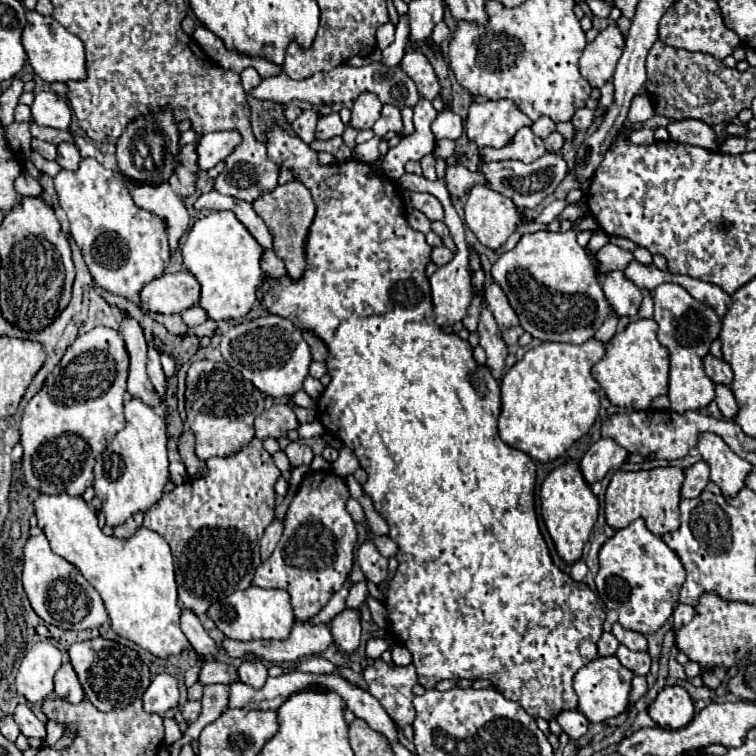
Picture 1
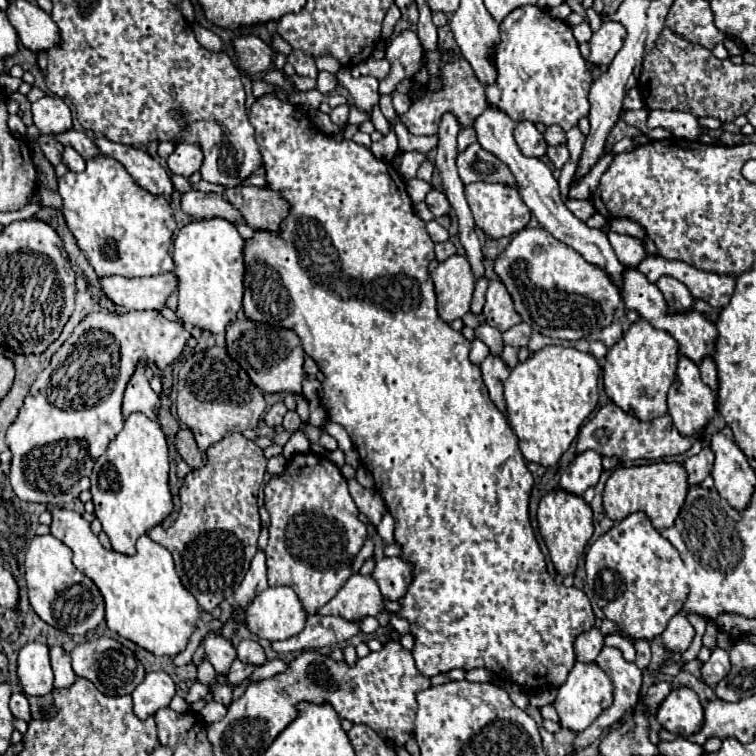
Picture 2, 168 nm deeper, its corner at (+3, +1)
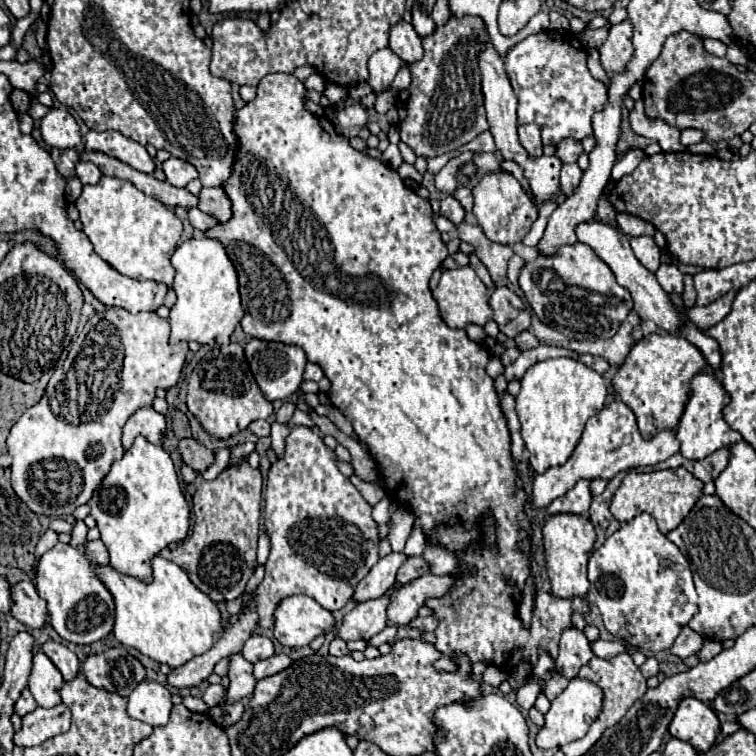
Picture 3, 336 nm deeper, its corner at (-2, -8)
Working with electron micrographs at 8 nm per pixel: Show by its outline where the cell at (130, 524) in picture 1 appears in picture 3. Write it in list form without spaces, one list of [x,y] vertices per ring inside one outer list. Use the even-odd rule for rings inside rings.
[[[98,539],[98,541],[92,541],[92,543],[86,543],[86,553],[92,561],[100,563],[100,565],[108,565],[110,563],[110,557],[108,557],[108,549],[106,545]]]

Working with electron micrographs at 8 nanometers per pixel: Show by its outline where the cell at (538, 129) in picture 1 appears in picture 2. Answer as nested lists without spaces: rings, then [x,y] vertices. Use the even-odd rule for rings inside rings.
[[[549,126],[547,132],[545,132],[545,142],[551,146],[551,144],[565,144],[567,138],[565,138],[565,130],[559,128],[559,126]]]

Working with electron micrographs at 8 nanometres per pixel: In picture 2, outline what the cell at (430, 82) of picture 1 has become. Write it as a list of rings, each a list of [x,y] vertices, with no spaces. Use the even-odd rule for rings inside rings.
[[[403,30],[389,42],[385,52],[387,60],[391,62],[391,72],[387,80],[379,84],[381,96],[391,94],[403,78],[413,78],[413,74],[421,68],[423,46],[419,44],[419,36],[415,36],[415,30]]]

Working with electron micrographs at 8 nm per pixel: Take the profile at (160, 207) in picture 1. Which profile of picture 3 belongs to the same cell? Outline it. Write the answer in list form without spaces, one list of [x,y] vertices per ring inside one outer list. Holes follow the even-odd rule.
[[[88,131],[86,149],[102,151],[110,157],[116,157],[118,161],[128,163],[130,167],[134,167],[136,171],[146,173],[146,175],[152,175],[156,171],[156,161],[148,155],[148,151],[140,143],[124,137],[118,131],[104,131],[104,133]]]

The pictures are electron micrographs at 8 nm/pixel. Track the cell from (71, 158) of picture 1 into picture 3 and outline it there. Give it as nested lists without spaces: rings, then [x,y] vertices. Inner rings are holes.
[[[80,161],[80,163],[76,165],[76,175],[78,175],[78,179],[86,185],[86,183],[96,183],[102,173],[100,173],[100,169],[98,169],[94,163],[84,163],[84,161]]]

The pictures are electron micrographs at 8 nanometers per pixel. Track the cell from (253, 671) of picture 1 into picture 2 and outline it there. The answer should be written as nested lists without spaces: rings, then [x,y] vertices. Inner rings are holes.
[[[241,640],[237,646],[237,658],[247,664],[257,664],[257,666],[265,664],[265,652],[261,644],[255,640]]]

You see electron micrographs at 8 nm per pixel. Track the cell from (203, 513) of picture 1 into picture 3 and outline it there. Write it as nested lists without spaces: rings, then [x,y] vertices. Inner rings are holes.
[[[248,457],[240,463],[228,465],[216,479],[208,481],[202,475],[196,477],[196,493],[192,497],[192,511],[194,511],[194,527],[192,533],[174,549],[162,549],[160,557],[176,563],[182,567],[190,581],[206,593],[214,603],[226,603],[242,597],[248,579],[254,573],[257,563],[258,521],[260,521],[260,487],[262,487],[262,473],[260,469],[250,467]]]

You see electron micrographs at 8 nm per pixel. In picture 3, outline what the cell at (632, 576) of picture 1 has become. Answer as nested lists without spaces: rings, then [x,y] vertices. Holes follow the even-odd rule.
[[[648,513],[622,523],[588,561],[588,597],[600,609],[606,629],[624,643],[642,651],[670,649],[678,633],[698,609],[688,559],[658,531]]]

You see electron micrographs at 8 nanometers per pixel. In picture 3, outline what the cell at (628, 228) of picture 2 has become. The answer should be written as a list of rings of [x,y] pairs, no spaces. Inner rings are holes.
[[[620,213],[616,217],[618,223],[618,231],[622,231],[628,237],[642,237],[642,235],[654,235],[656,229],[652,229],[652,225],[648,225],[646,221],[640,221],[640,217],[632,217],[628,213]]]

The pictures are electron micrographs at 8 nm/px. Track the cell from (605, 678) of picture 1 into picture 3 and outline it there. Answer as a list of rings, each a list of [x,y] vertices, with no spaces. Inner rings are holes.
[[[582,677],[570,679],[568,687],[552,701],[550,711],[544,715],[546,723],[540,729],[540,733],[536,735],[536,745],[540,749],[558,749],[570,741],[582,739],[588,733],[590,725],[598,719],[598,715],[602,711],[602,701],[604,701],[604,691],[596,683],[582,679]]]

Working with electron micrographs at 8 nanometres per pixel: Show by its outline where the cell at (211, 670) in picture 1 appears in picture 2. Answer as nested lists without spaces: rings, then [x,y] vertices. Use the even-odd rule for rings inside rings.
[[[235,660],[233,666],[231,666],[231,670],[229,670],[229,674],[227,674],[227,680],[235,686],[235,684],[243,682],[243,680],[253,672],[253,670],[255,670],[253,664],[243,664],[241,660]]]

